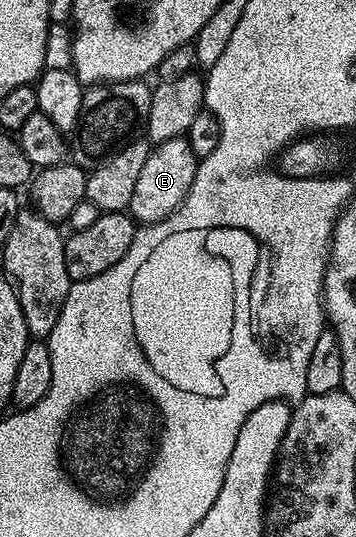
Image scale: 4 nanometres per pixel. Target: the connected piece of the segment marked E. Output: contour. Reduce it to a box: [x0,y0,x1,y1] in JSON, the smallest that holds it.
[128,138,198,225]

